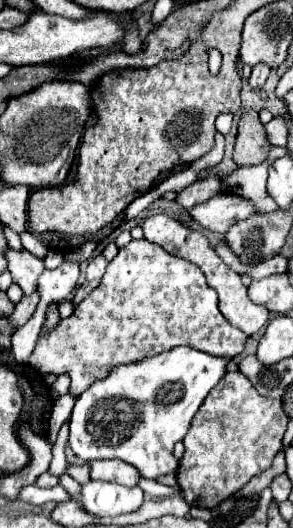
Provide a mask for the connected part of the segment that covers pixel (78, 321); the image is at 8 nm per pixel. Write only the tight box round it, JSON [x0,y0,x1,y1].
[29,240,247,396]

